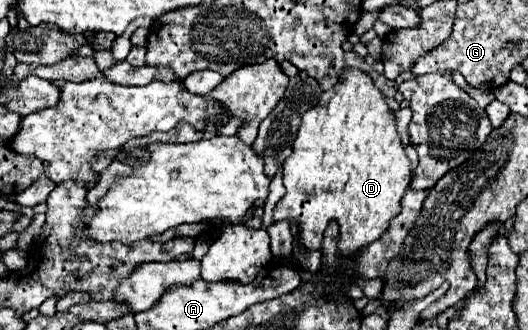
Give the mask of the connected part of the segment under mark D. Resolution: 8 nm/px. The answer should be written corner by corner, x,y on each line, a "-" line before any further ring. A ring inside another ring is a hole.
345,68
339,74
337,84
329,92
325,90
321,94
317,106
305,112
305,118
301,118
301,130
293,142
293,154
285,160
283,170
287,194
277,202
273,218
295,220
301,230
301,246
307,252
321,248
321,238
329,220
337,220
341,228
337,248
339,256
345,258
347,264
355,252
381,238
389,226
389,220
399,214
401,198
411,182
411,166
397,134
395,114
387,106
383,92
363,70
357,68

